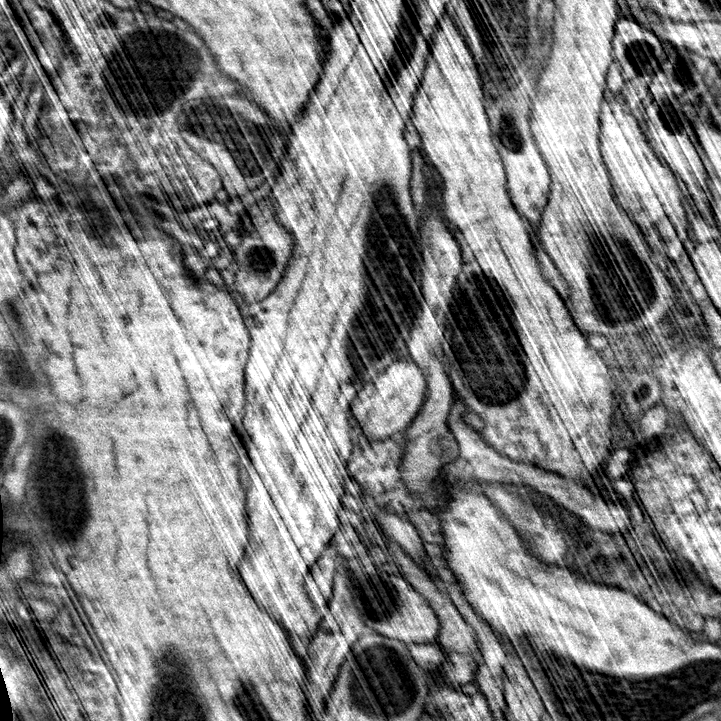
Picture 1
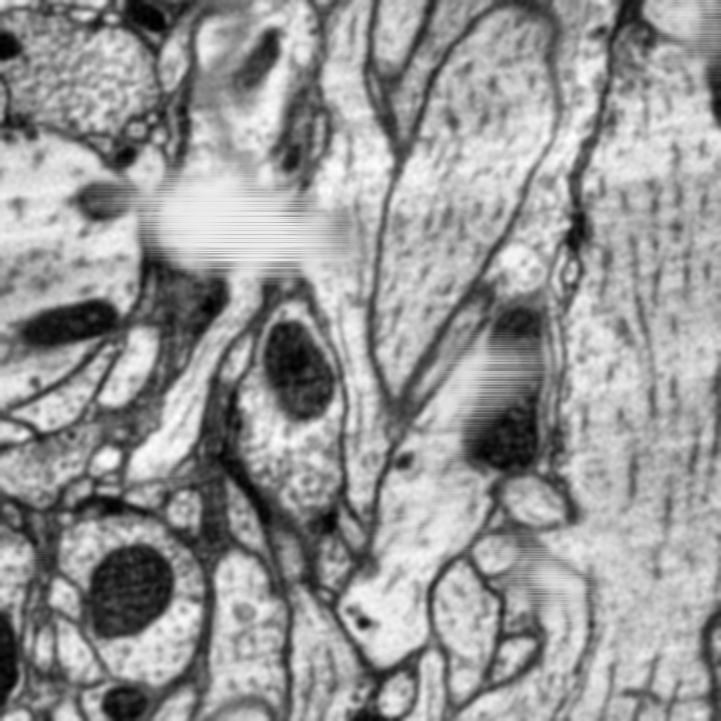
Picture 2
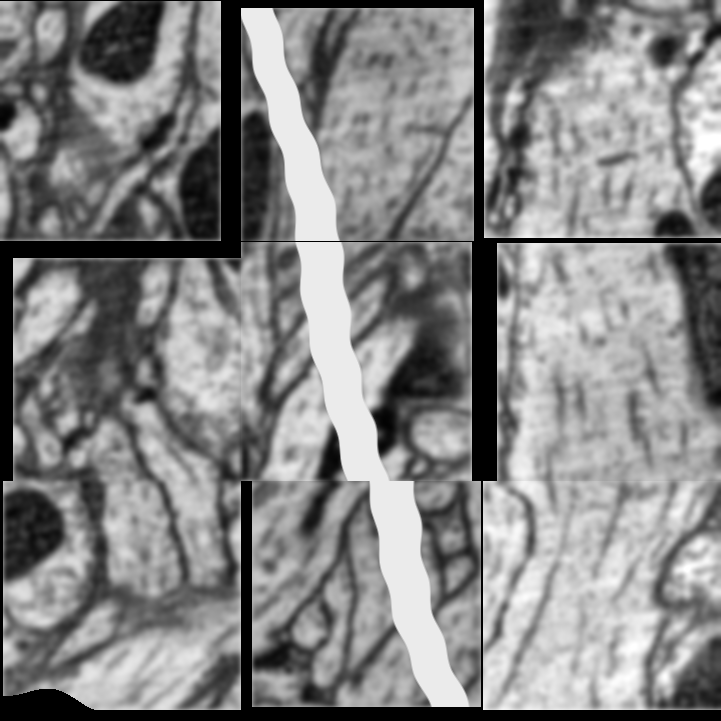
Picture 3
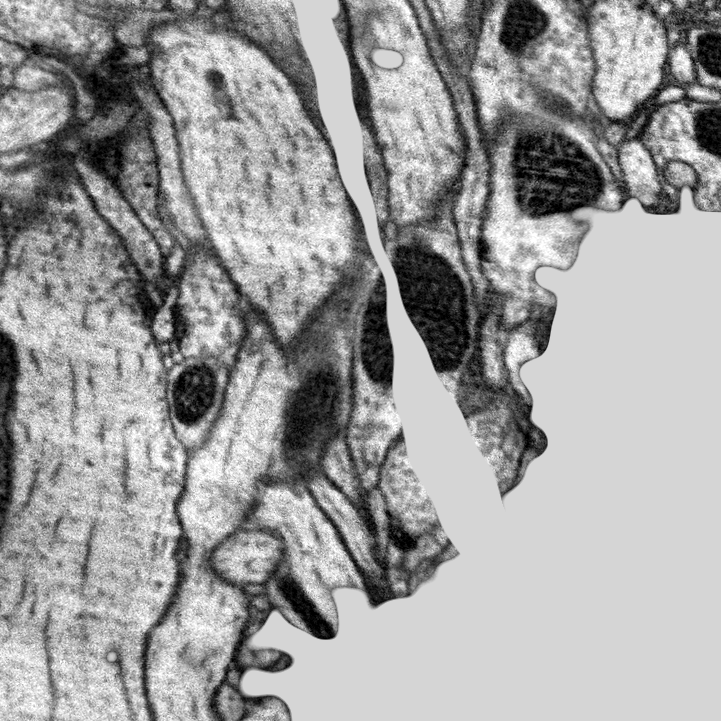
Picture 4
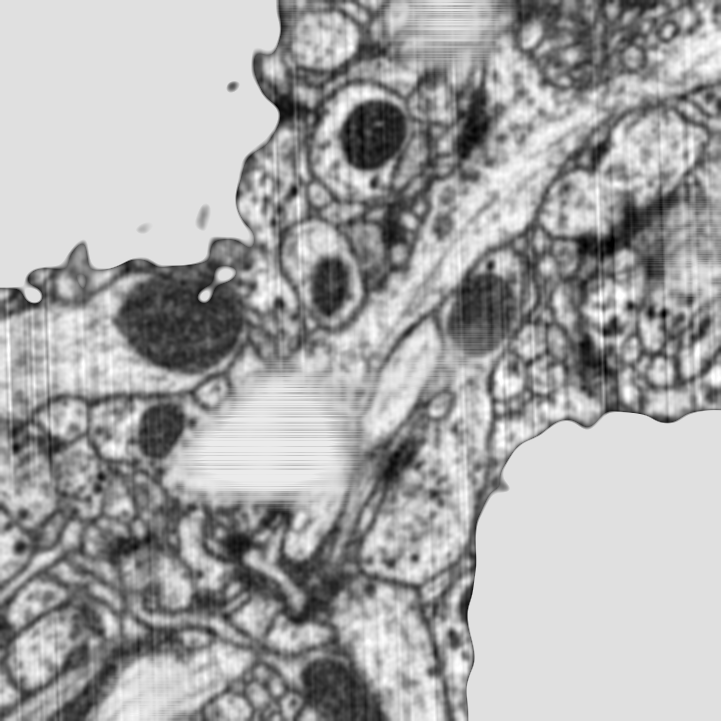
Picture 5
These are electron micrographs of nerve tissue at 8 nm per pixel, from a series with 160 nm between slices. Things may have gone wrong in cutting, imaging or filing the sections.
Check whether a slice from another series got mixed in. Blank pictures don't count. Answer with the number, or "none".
5

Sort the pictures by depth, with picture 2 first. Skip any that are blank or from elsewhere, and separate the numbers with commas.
2, 3, 4, 1

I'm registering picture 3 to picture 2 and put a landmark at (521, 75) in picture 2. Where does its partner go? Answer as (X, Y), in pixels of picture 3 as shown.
(435, 29)

